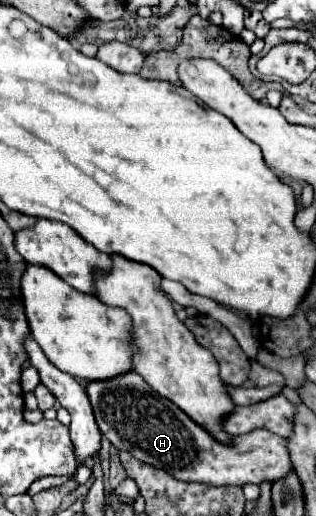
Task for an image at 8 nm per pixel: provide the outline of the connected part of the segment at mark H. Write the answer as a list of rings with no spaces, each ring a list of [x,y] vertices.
[[[126,373],[118,379],[90,383],[86,387],[96,423],[104,437],[116,447],[130,451],[138,461],[162,467],[180,481],[208,485],[246,485],[284,479],[292,471],[288,443],[266,429],[250,431],[234,437],[232,445],[222,445],[210,439],[210,433],[182,413],[166,397],[160,397],[138,373]]]

